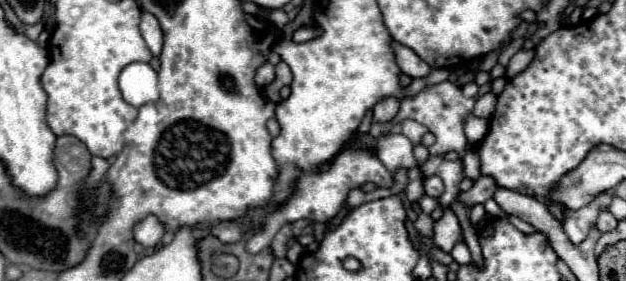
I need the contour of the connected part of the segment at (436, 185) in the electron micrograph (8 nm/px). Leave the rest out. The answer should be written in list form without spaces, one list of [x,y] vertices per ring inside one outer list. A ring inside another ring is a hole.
[[[437,176],[425,178],[425,180],[423,180],[423,186],[425,186],[425,194],[427,194],[427,196],[433,196],[433,198],[439,198],[439,196],[443,194],[443,190],[445,190],[443,180],[437,178]]]

